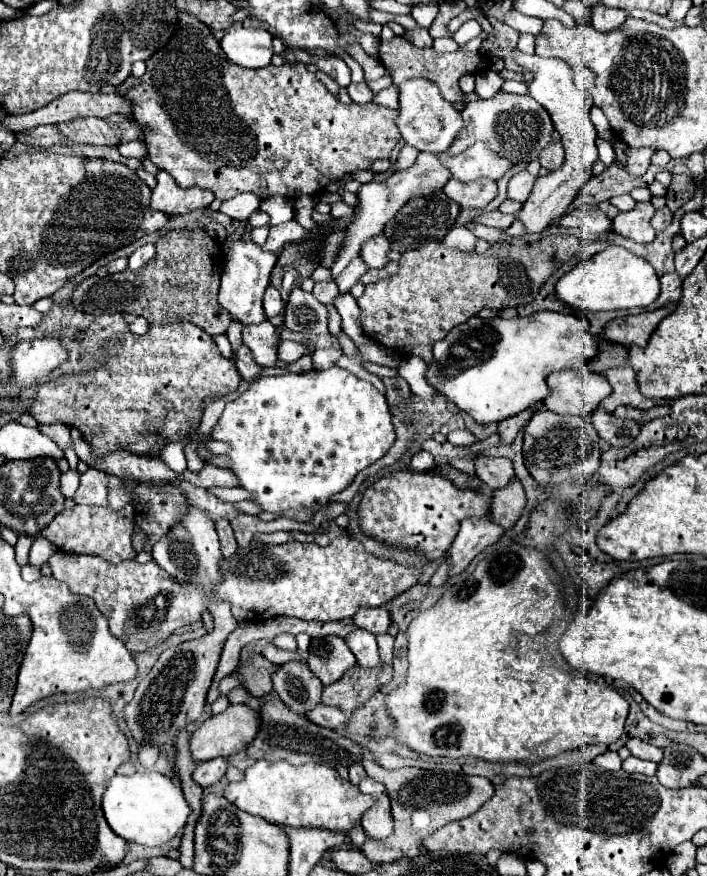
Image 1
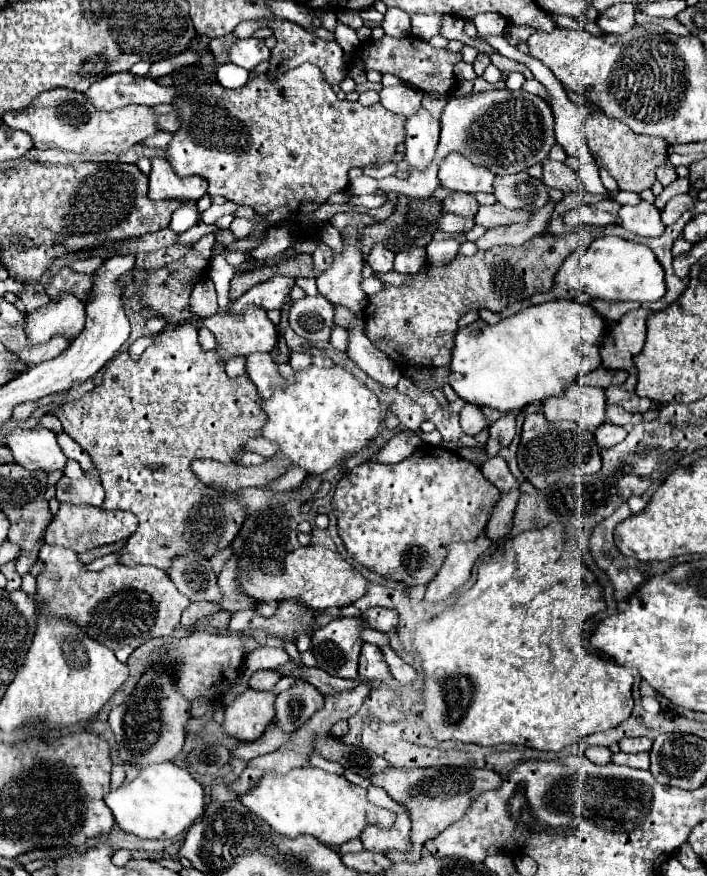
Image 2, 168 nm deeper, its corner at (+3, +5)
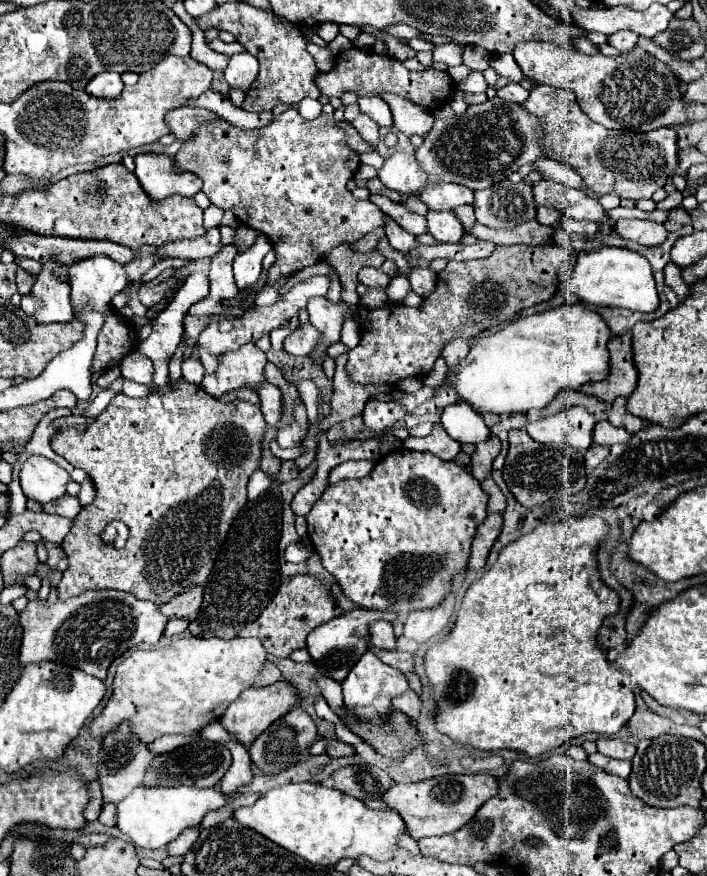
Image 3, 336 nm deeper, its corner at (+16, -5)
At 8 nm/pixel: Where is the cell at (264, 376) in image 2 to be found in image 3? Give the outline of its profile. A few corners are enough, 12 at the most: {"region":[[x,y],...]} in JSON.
{"region":[[276,385],[260,387],[260,409],[266,423],[282,417],[282,393]]}

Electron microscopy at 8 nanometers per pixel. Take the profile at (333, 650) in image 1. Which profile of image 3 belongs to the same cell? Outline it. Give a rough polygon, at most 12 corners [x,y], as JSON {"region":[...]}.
{"region":[[354,609],[308,635],[314,663],[342,681],[366,653],[370,623],[392,611]]}

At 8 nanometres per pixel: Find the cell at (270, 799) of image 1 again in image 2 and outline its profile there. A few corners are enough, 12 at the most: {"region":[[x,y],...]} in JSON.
{"region":[[317,767],[269,771],[239,801],[275,833],[343,845],[395,813]]}

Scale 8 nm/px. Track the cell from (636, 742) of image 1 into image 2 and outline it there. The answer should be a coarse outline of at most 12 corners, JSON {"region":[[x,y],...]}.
{"region":[[647,737],[621,739],[625,753],[651,751],[653,741]]}

